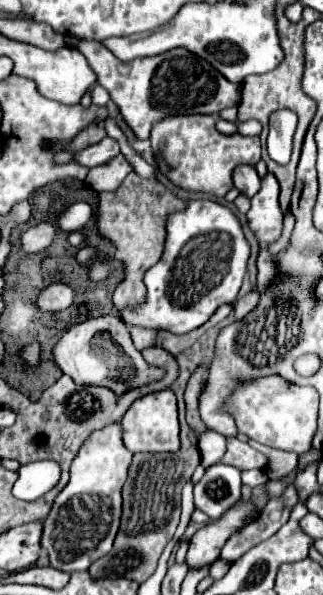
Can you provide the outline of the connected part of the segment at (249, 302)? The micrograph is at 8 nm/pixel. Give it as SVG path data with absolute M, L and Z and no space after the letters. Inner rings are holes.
M255 290L249 292L247 296L239 298L234 305L234 316L236 320L241 320L247 315L247 312L251 312L255 308L255 304L259 302L259 295Z

